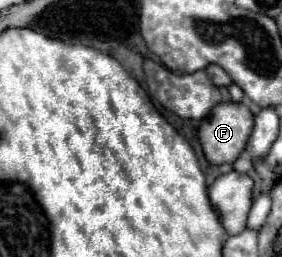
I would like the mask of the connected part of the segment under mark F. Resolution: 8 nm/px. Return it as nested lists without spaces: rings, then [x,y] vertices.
[[[220,102],[202,120],[198,140],[210,164],[234,164],[252,132],[254,116],[240,102]]]

